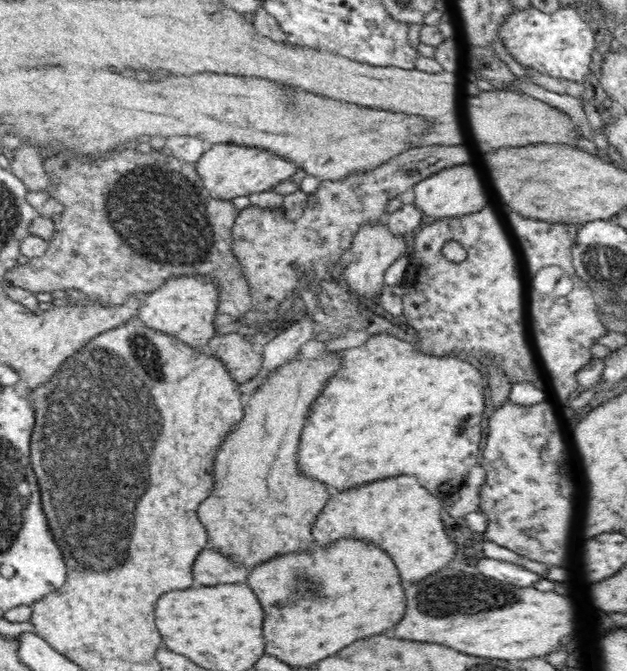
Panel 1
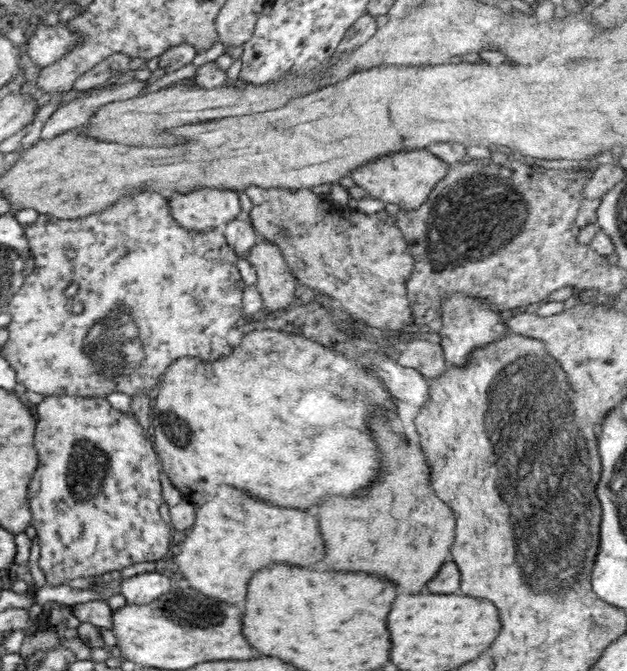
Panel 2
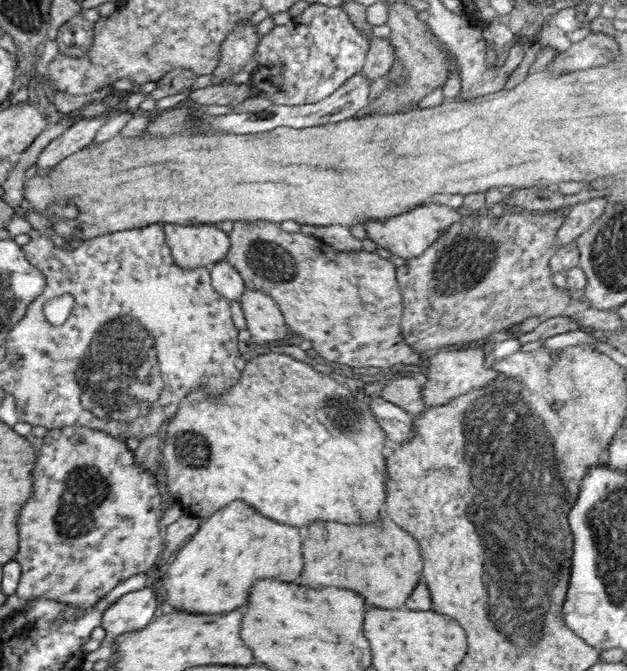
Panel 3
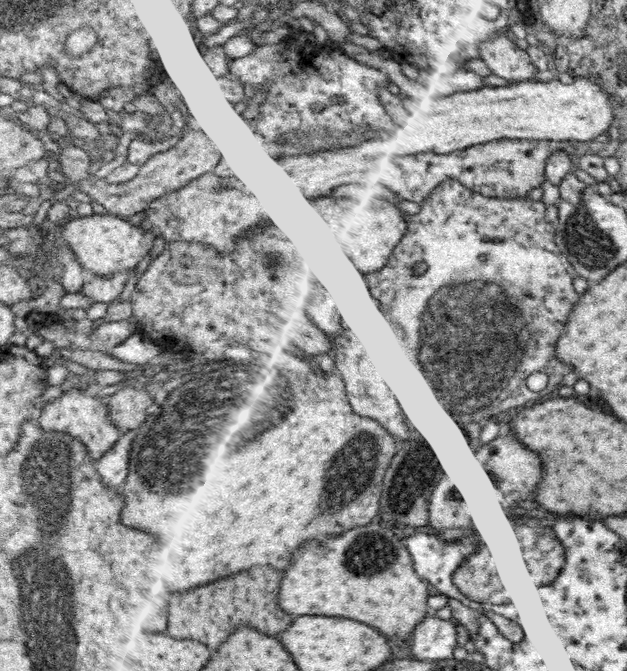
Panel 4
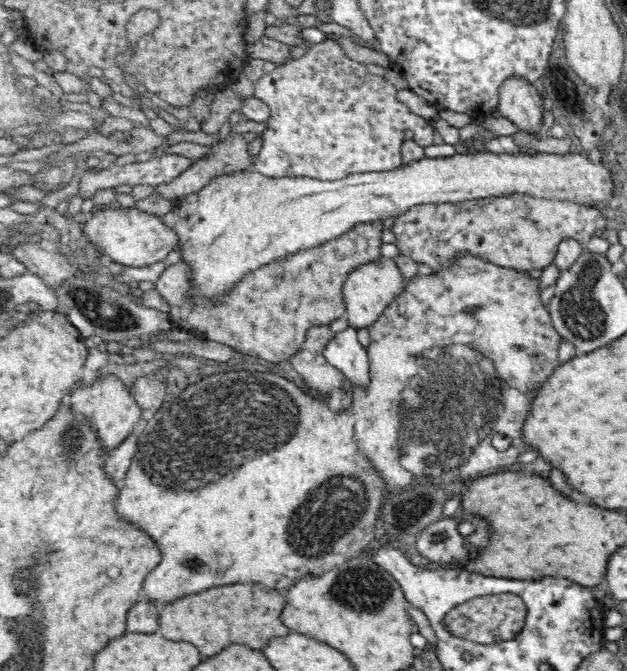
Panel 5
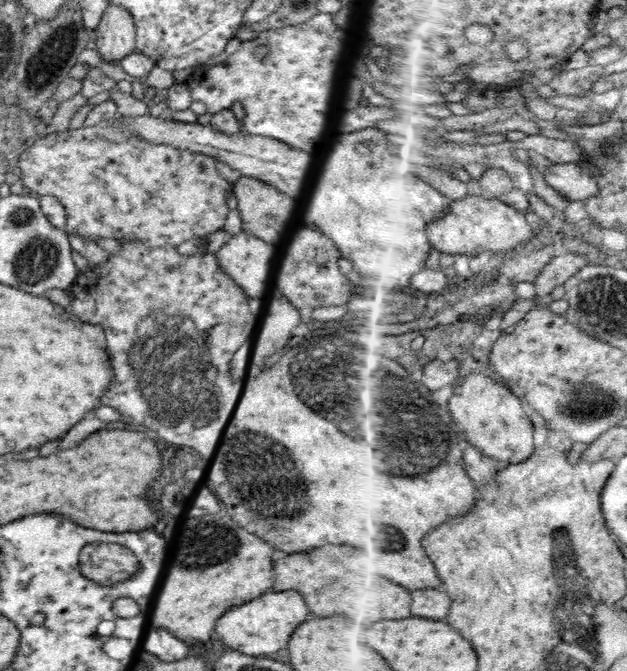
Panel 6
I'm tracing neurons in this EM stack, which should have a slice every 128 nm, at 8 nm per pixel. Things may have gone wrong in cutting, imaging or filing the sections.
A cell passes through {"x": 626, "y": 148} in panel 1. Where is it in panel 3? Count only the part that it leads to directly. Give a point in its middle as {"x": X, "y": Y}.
{"x": 13, "y": 130}

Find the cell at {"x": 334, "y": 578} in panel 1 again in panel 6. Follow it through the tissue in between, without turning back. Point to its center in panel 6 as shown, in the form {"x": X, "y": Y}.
{"x": 337, "y": 663}

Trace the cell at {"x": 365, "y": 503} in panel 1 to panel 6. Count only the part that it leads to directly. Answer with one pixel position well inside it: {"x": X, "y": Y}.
{"x": 203, "y": 564}

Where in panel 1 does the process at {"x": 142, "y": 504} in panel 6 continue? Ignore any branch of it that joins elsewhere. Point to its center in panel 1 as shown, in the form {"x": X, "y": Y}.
{"x": 625, "y": 447}

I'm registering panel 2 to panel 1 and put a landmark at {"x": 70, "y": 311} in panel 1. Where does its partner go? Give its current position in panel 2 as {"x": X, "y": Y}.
{"x": 569, "y": 309}

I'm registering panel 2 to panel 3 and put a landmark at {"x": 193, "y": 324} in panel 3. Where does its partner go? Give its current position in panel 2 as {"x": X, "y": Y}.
{"x": 199, "y": 298}

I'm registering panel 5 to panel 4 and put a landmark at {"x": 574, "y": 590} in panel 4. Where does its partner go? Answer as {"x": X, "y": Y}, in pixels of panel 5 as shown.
{"x": 530, "y": 656}

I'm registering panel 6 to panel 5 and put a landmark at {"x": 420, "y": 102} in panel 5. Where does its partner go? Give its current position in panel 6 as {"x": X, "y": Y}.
{"x": 212, "y": 61}

